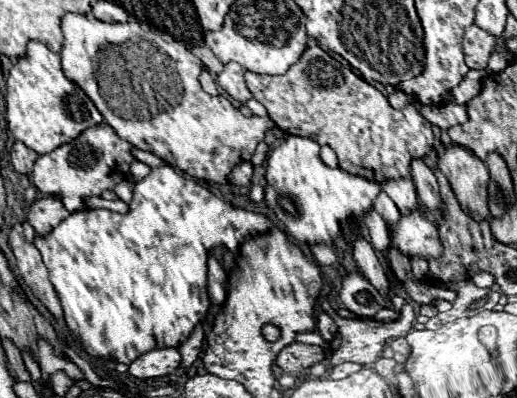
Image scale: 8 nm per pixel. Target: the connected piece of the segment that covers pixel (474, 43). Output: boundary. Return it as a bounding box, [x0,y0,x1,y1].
[464,24,496,70]

